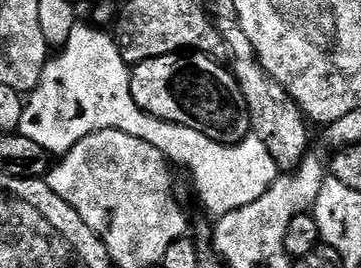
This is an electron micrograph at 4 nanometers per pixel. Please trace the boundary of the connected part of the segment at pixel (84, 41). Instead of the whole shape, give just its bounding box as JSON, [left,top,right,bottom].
[19,23,267,218]

